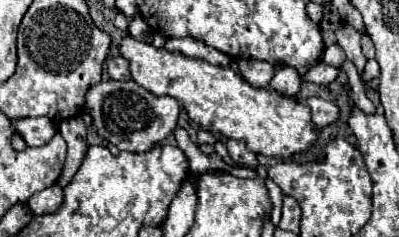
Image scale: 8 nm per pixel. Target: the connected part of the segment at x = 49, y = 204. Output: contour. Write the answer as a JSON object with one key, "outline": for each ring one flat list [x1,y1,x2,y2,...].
{"outline":[[54,184,54,186,48,186,46,190,32,194,28,200,28,208,34,214,50,214,60,206,60,202,62,202,62,188]]}

